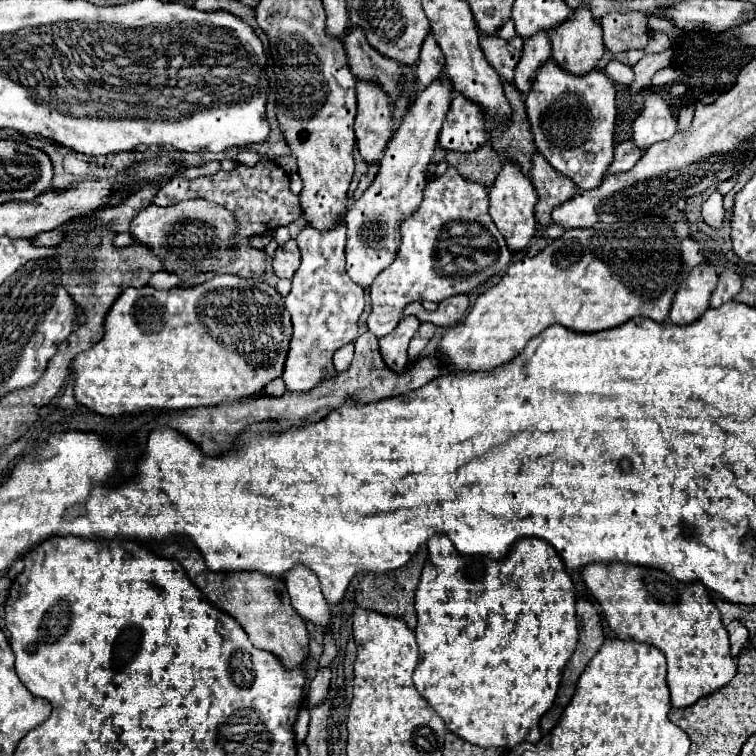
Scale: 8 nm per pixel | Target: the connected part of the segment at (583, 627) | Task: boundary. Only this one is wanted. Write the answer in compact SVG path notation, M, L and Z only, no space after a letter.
M578 599L576 609L578 609L578 635L580 635L578 637L578 647L576 647L574 655L570 657L568 665L564 667L564 675L562 675L562 681L560 681L556 701L548 709L548 713L544 715L546 719L550 719L550 723L558 723L562 711L566 709L566 705L570 703L570 699L574 695L574 687L578 683L578 677L582 675L588 661L596 655L596 651L604 643L602 617L600 617L598 605L592 603L590 599Z

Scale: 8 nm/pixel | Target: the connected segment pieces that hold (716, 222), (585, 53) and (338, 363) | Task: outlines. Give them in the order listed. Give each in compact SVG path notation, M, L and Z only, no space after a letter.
M714 191L702 205L702 217L708 227L712 229L722 229L722 223L726 221L726 211L722 207L722 195Z
M580 7L572 13L572 19L554 27L548 37L552 41L552 59L572 75L586 75L596 67L604 55L602 27L588 13L588 7Z
M350 343L346 347L342 347L336 351L333 356L333 364L338 372L348 369L348 365L352 363L354 357L354 345Z

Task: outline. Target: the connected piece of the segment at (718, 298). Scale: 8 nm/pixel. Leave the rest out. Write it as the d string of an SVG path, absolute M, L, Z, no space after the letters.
M724 269L720 273L718 285L710 295L710 307L720 307L726 301L732 301L734 295L742 289L742 277L730 269Z

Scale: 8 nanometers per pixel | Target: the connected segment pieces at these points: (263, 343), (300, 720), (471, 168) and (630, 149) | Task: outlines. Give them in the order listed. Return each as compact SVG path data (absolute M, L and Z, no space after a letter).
M216 275L212 281L194 289L156 291L152 287L128 287L110 309L104 329L104 339L80 353L72 363L72 371L76 373L74 395L78 403L104 417L144 413L150 409L212 407L256 397L272 379L282 375L288 343L292 339L292 321L288 319L284 297L276 287L236 275Z
M302 707L299 710L296 723L294 724L294 733L297 743L302 743L307 737L309 721L309 710Z
M490 143L482 145L478 151L472 151L472 153L448 151L446 153L446 161L448 161L448 165L456 167L456 171L464 179L476 181L476 183L484 185L486 189L492 187L492 183L496 181L498 173L502 171L502 159L490 147Z
M630 139L616 145L616 151L614 151L614 161L610 165L610 173L622 173L622 171L630 171L638 159L644 155L644 149L642 147L636 147Z

